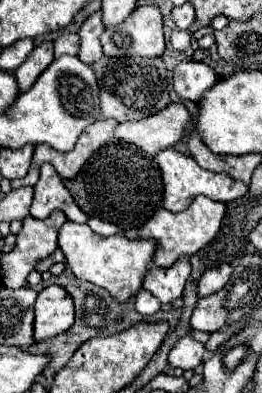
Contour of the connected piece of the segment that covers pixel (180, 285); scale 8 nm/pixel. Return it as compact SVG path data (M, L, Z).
M181 258L171 268L151 268L143 282L143 288L159 298L161 304L173 302L183 296L185 284L191 276L191 264L187 258Z

